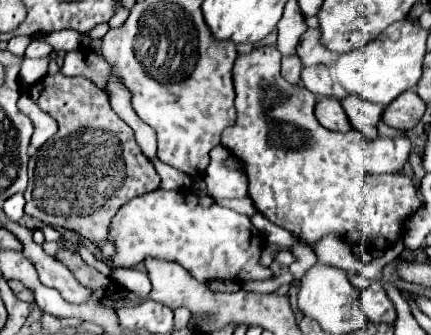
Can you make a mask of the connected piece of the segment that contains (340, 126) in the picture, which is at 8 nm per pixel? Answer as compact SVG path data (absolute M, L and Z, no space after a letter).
M321 98L315 106L315 116L321 122L321 126L325 126L327 130L333 130L333 132L349 132L351 130L349 118L345 116L343 106L335 98L333 100Z

